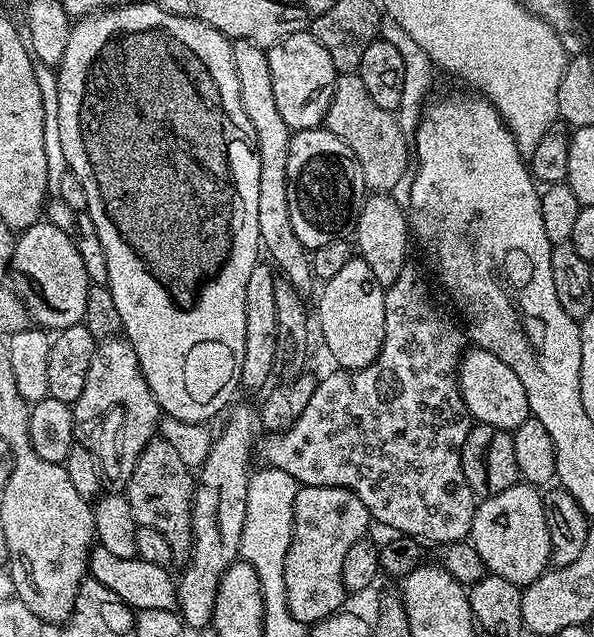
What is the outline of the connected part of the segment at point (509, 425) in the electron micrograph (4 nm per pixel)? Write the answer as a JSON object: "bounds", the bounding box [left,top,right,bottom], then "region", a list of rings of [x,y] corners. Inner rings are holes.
{"bounds":[458,348,530,432],"region":[[[479,348],[465,349],[464,357],[460,359],[458,377],[460,395],[464,397],[468,413],[479,425],[493,426],[511,432],[530,417],[526,388],[522,388],[522,380],[518,380],[514,368],[510,368],[510,364],[502,364],[502,360],[494,356],[494,352]]]}

